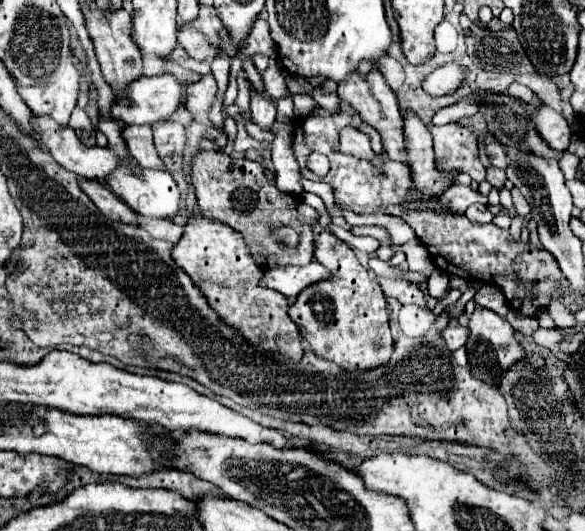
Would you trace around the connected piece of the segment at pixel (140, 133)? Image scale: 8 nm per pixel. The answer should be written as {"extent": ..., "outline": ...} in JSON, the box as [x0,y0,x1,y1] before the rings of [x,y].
{"extent":[125,125,165,169],"outline":[[[151,125],[125,127],[125,141],[127,141],[127,147],[129,147],[131,155],[135,155],[137,163],[141,167],[147,167],[147,169],[165,169],[163,161],[159,159],[157,151],[155,151],[155,145],[153,145]]]}

